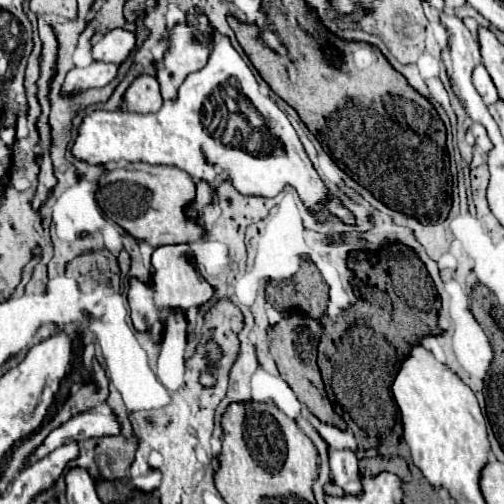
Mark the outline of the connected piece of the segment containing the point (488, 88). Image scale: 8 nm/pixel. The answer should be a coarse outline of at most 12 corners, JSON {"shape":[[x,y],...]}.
{"shape":[[474,68],[472,82],[486,104],[498,100],[488,70]]}

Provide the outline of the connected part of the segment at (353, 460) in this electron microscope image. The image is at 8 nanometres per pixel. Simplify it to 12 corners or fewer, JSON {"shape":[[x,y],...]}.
{"shape":[[330,448],[334,482],[360,496],[358,458],[350,450]]}

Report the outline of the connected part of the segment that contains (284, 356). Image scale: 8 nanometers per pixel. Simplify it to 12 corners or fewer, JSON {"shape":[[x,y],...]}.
{"shape":[[294,312],[270,328],[270,352],[298,400],[346,428],[328,400],[320,322]]}

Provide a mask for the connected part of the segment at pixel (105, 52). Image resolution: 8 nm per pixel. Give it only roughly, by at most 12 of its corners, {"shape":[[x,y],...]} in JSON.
{"shape":[[110,30],[94,38],[92,56],[124,62],[136,50],[136,32]]}

